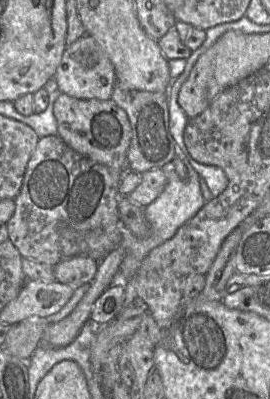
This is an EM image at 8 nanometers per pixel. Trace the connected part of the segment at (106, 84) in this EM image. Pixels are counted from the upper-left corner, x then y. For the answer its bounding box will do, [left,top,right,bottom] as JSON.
[54,34,116,100]

